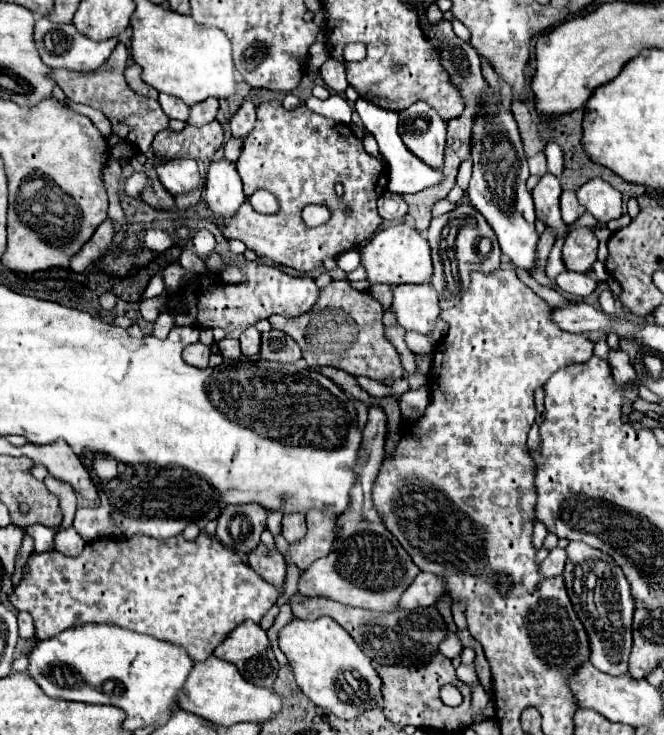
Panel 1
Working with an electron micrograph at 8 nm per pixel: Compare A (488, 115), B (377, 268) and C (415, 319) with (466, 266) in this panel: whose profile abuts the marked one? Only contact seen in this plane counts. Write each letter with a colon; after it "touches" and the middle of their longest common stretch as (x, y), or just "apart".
A: touches (490, 227)
B: touches (431, 257)
C: touches (434, 289)

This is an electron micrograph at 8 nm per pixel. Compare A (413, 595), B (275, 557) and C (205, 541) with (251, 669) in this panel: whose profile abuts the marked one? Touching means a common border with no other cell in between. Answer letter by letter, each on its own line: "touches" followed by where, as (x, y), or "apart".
A: apart
B: apart
C: touches (232, 630)

